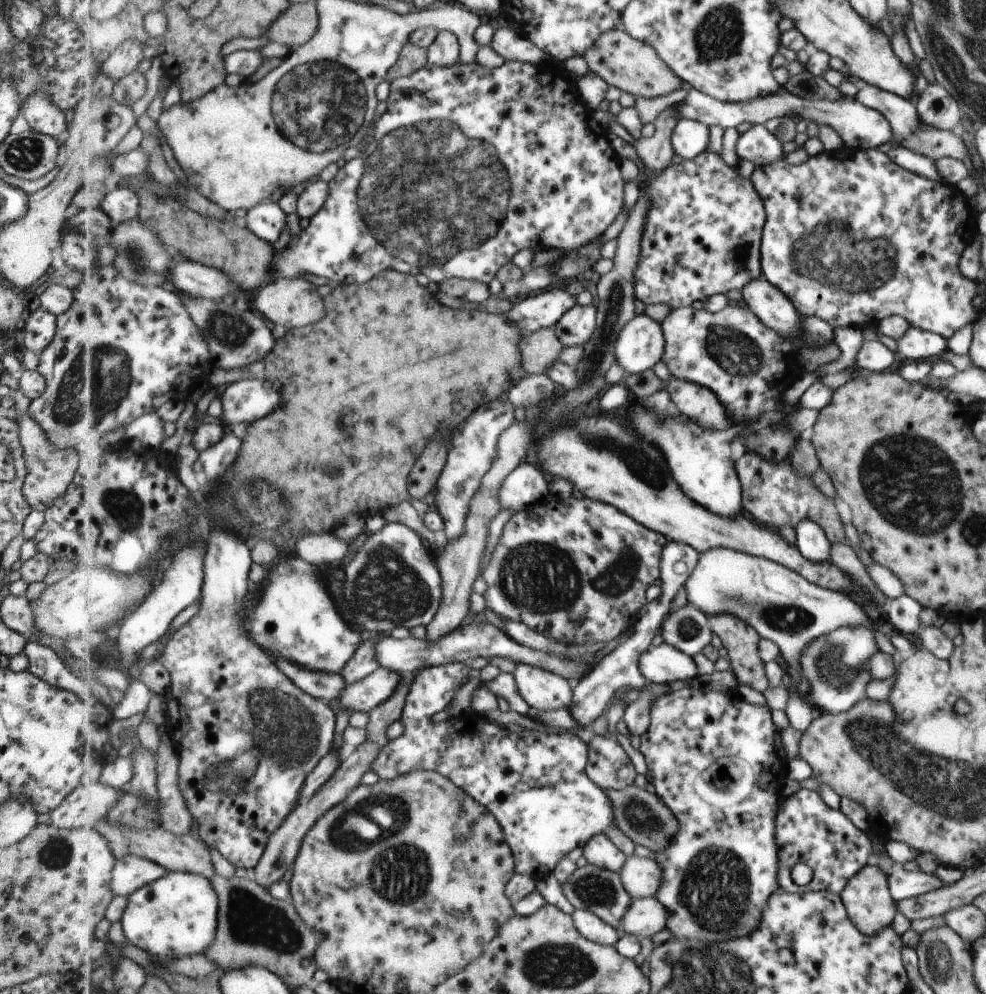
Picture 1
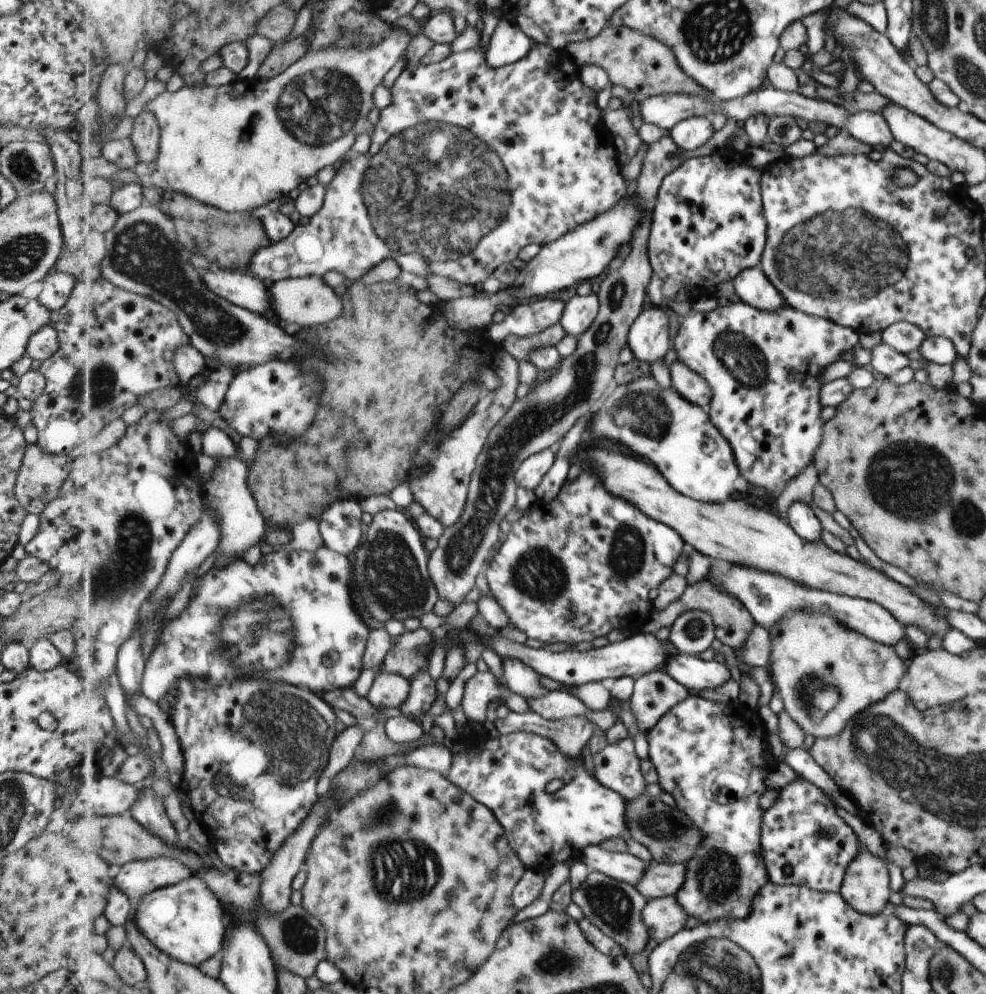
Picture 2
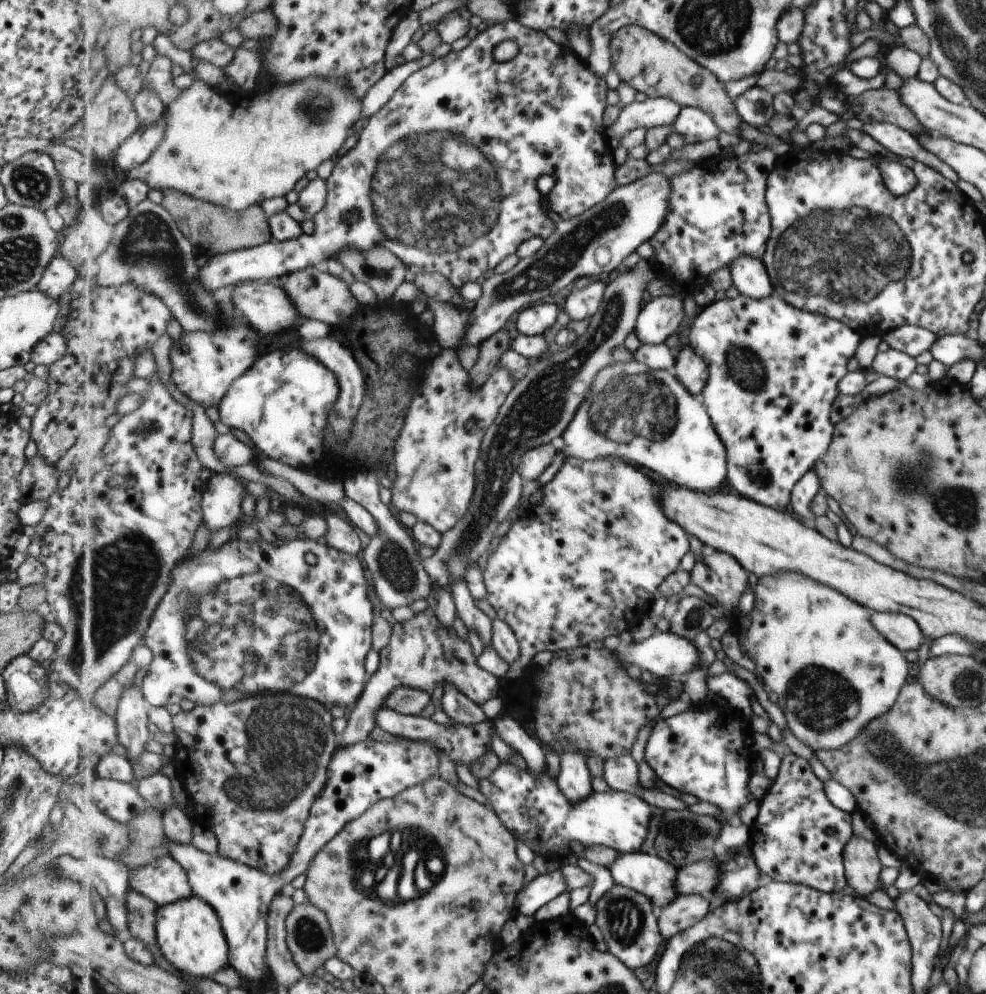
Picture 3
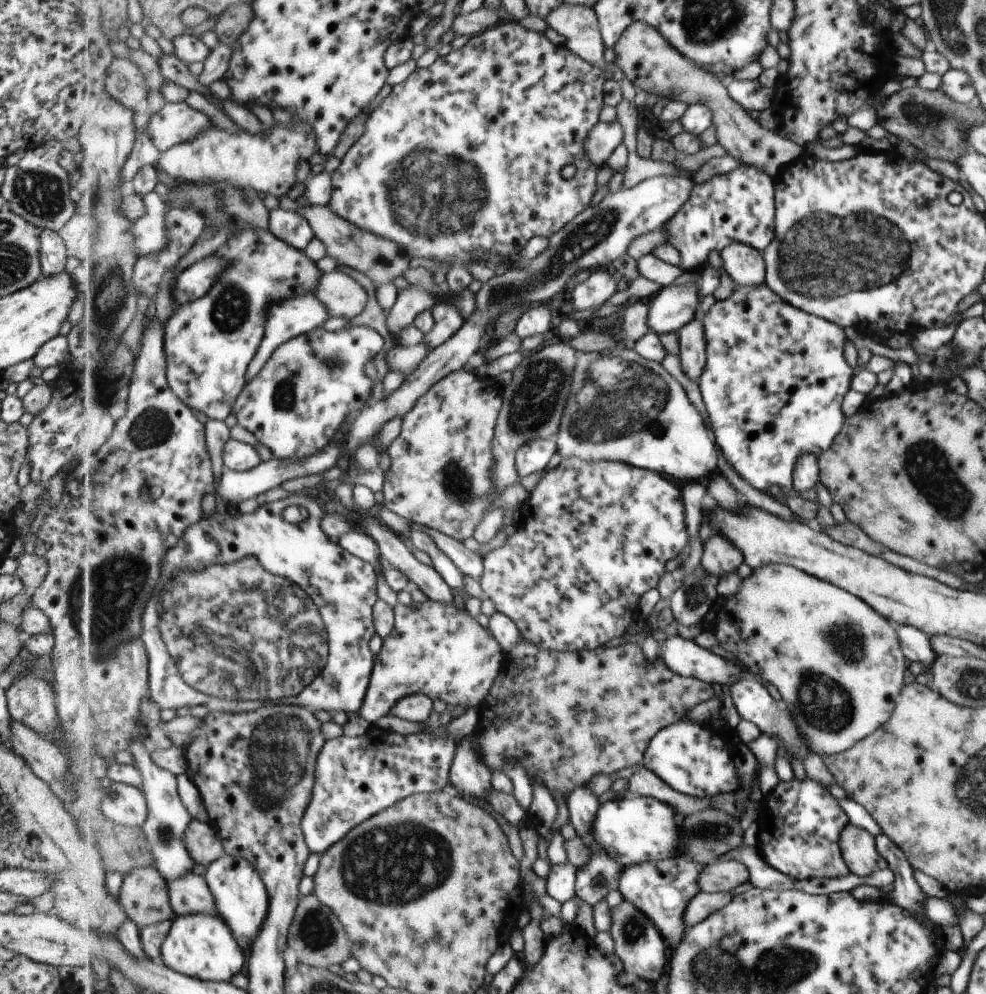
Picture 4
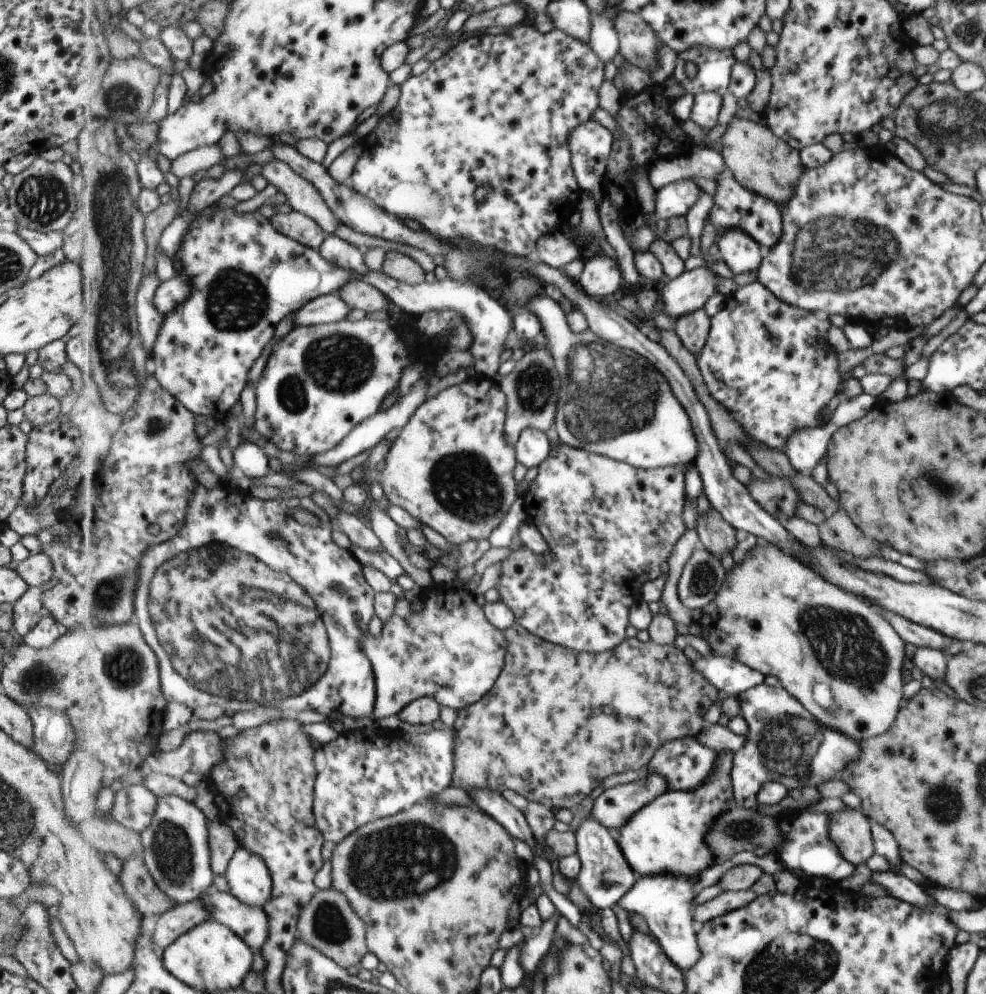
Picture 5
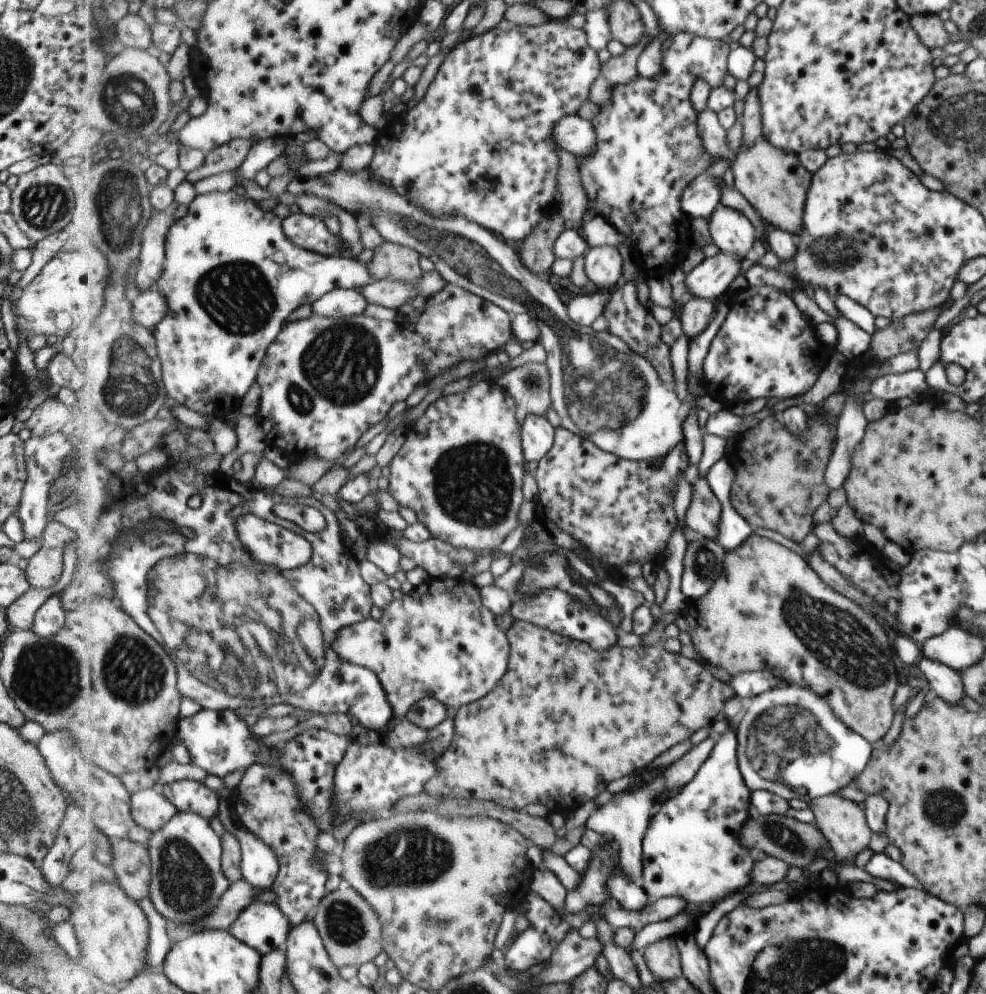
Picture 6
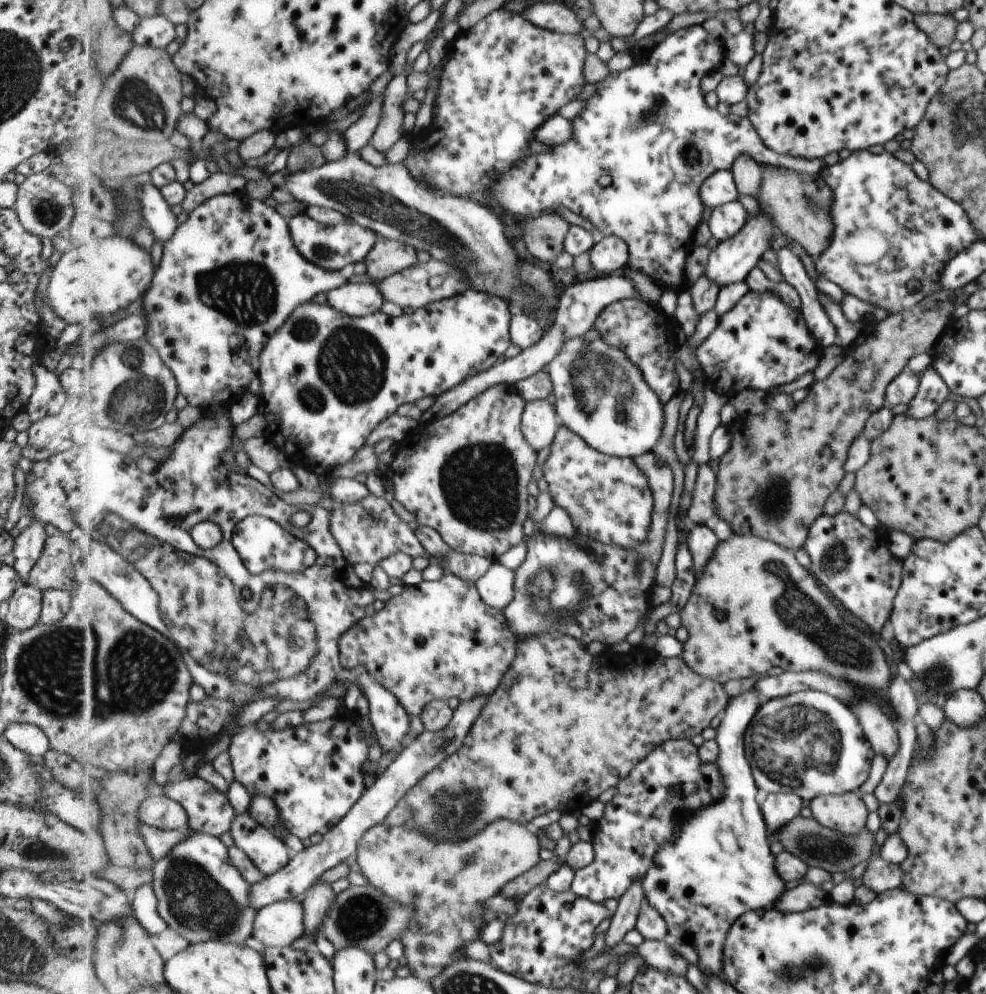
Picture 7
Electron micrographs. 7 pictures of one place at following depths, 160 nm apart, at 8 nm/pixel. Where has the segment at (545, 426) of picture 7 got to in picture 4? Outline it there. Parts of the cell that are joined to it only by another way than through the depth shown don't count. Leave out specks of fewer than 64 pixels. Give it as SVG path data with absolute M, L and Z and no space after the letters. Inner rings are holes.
M541 437L523 443L516 454L518 474L523 477L529 476L533 472L545 471L555 452L558 452L558 444L554 438L544 439Z

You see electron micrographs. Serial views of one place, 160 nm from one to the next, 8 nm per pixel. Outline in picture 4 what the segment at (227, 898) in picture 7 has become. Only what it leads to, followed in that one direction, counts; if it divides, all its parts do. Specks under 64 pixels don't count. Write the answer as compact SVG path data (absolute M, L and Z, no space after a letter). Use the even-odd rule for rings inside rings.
M132 737L130 750L135 760L135 766L141 771L144 778L142 787L147 797L148 809L150 810L147 822L142 826L147 840L150 842L154 856L154 867L168 880L176 881L181 877L190 875L195 868L195 859L184 844L184 835L190 824L195 820L189 810L185 808L179 790L177 790L177 775L170 770L157 766L151 754L146 751L143 737Z

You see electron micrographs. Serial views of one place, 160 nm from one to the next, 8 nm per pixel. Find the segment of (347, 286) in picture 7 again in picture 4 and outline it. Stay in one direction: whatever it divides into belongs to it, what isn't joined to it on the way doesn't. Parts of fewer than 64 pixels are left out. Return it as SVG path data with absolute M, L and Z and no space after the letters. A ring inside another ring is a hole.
M307 293L306 295L293 297L272 305L268 311L266 337L262 348L259 349L258 356L251 361L250 368L246 374L248 382L252 381L263 370L263 367L269 362L273 353L281 344L322 327L331 316L332 314L327 305L315 293Z

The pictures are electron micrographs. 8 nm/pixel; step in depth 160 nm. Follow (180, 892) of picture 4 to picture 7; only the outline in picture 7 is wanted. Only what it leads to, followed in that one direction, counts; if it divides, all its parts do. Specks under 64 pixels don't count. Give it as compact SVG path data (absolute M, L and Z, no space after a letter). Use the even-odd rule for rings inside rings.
M280 901L257 912L254 939L266 948L285 947L305 935L305 912L302 902Z

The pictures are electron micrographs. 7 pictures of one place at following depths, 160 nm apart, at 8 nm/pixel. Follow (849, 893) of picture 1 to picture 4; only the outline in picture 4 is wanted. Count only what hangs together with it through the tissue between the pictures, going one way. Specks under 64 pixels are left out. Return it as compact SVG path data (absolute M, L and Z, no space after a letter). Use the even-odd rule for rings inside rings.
M853 825L843 828L840 834L839 846L842 858L850 872L857 876L865 876L875 868L877 844L873 844L871 835L870 831Z

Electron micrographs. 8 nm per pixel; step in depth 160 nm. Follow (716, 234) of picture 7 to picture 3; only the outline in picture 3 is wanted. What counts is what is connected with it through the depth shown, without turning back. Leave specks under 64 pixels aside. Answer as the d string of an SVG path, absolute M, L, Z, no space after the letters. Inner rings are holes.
M741 256L730 266L734 286L741 295L754 299L769 297L773 293L766 267L758 258Z

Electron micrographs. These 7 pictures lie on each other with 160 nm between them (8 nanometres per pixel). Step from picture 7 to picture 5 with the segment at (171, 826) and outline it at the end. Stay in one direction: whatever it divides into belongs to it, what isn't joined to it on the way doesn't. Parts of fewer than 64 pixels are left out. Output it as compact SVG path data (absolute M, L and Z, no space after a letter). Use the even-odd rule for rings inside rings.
M127 785L116 794L112 818L128 829L142 833L154 821L158 797L145 785Z

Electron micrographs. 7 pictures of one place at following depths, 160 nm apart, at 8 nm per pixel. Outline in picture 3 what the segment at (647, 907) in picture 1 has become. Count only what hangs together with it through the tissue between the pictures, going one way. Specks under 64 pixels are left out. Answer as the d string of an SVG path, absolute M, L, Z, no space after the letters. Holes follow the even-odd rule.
M679 895L669 906L658 911L659 928L665 940L695 926L710 912L711 902L703 895Z

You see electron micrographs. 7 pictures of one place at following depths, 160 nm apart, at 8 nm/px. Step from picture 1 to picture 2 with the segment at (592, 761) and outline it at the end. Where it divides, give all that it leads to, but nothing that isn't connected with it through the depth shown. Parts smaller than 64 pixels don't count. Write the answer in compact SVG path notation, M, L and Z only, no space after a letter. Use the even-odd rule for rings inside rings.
M651 671L636 680L629 709L637 718L639 730L647 734L669 710L694 693L669 673ZM631 736L617 744L609 744L595 754L592 771L603 786L622 794L628 801L646 793L647 782L641 772L641 758Z

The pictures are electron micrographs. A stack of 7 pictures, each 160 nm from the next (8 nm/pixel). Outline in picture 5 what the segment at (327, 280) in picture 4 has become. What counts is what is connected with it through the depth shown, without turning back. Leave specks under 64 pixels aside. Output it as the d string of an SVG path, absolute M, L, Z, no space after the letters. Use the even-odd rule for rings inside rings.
M351 281L345 285L339 294L350 304L350 307L359 308L365 312L387 310L392 300L371 283L365 281Z

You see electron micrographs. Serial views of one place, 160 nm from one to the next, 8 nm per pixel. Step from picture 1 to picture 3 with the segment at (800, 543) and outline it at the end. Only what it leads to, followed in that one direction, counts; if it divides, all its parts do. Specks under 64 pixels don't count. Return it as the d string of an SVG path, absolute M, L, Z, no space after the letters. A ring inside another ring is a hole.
M811 468L803 474L802 478L793 486L793 490L791 490L790 493L788 511L793 514L795 518L799 518L801 522L811 524L814 516L811 514L808 504L819 492L821 492L820 482L813 468Z

